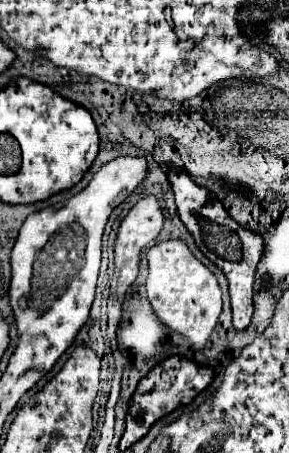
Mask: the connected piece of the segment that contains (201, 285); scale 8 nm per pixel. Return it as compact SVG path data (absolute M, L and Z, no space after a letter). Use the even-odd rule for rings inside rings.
M171 239L153 245L147 251L147 261L147 297L155 315L171 331L187 337L195 349L203 349L221 313L221 289L217 285L215 275L199 259L193 257L193 253L181 239Z

